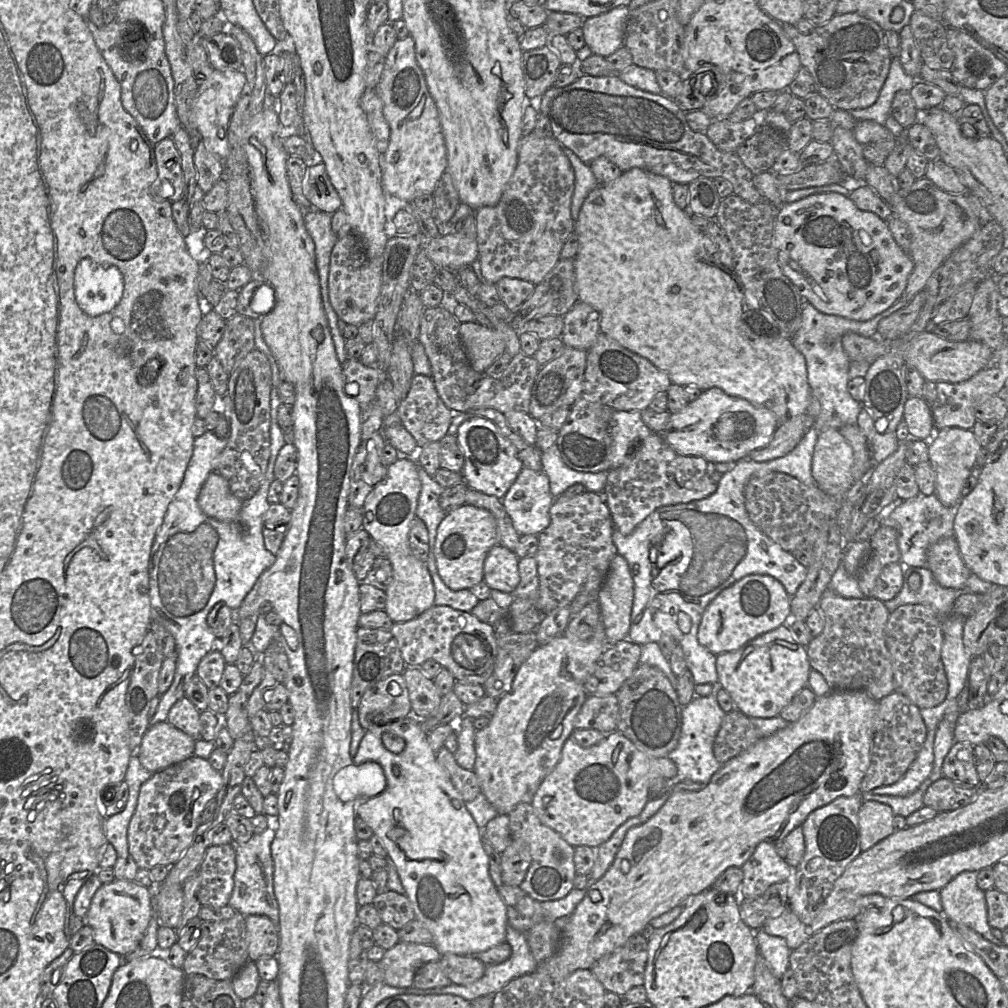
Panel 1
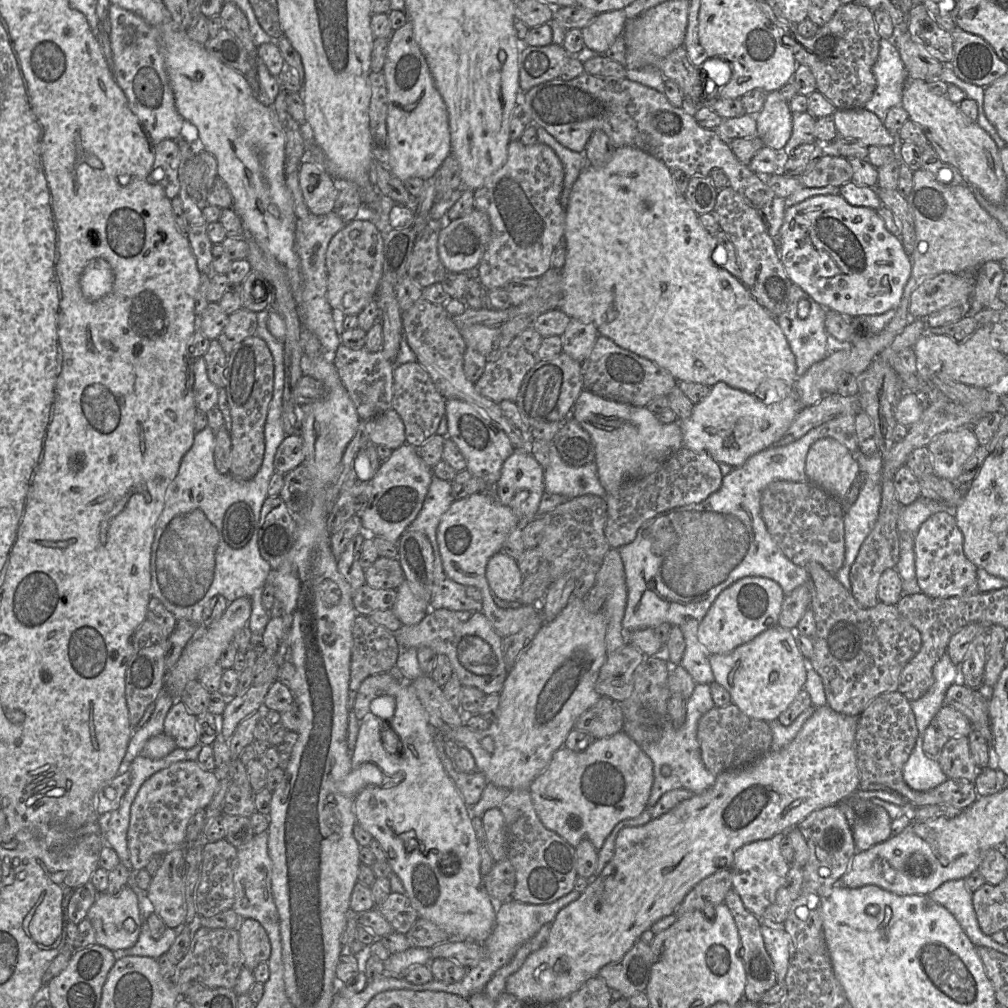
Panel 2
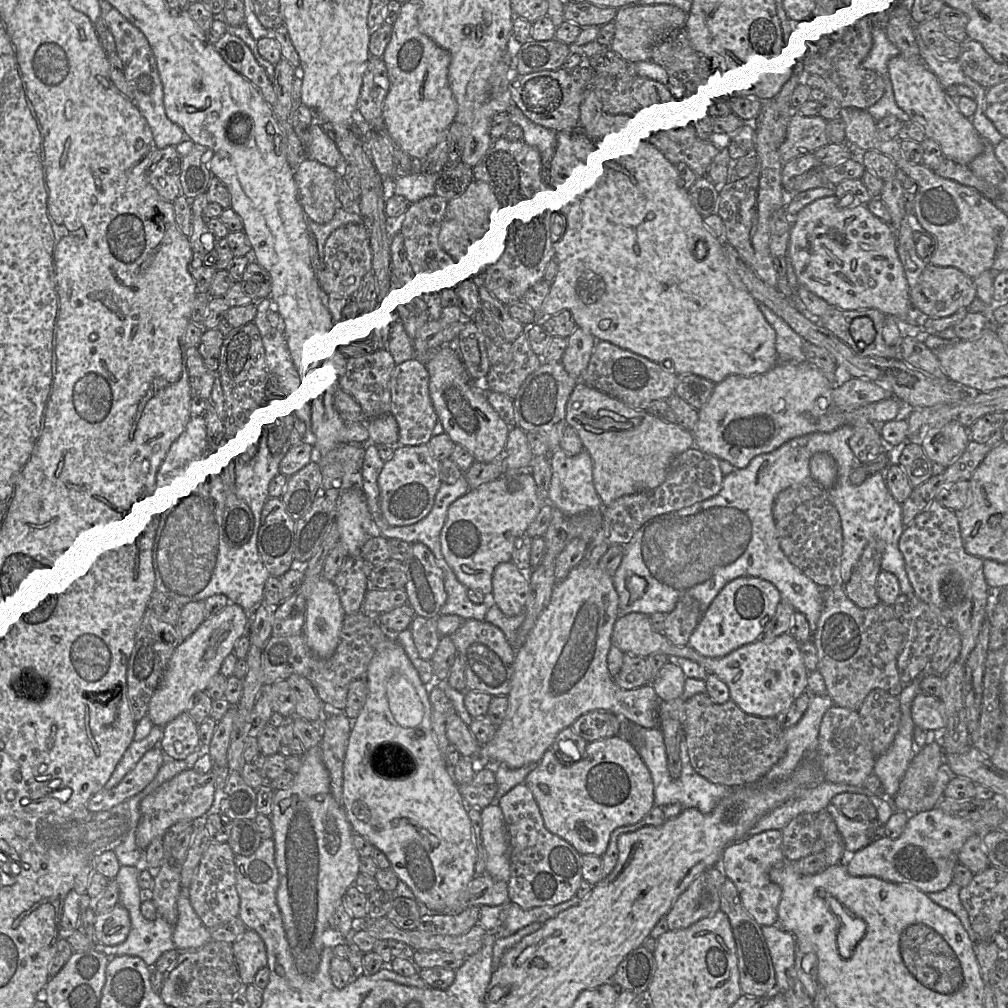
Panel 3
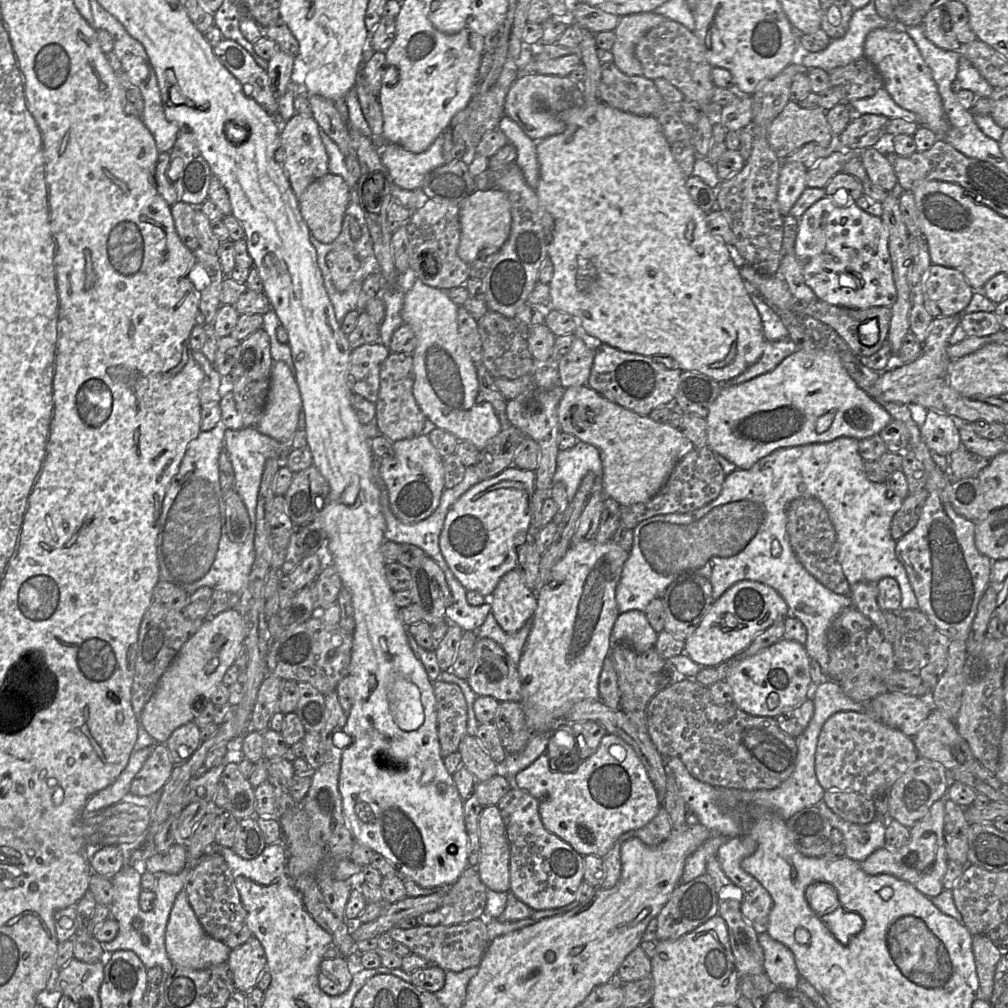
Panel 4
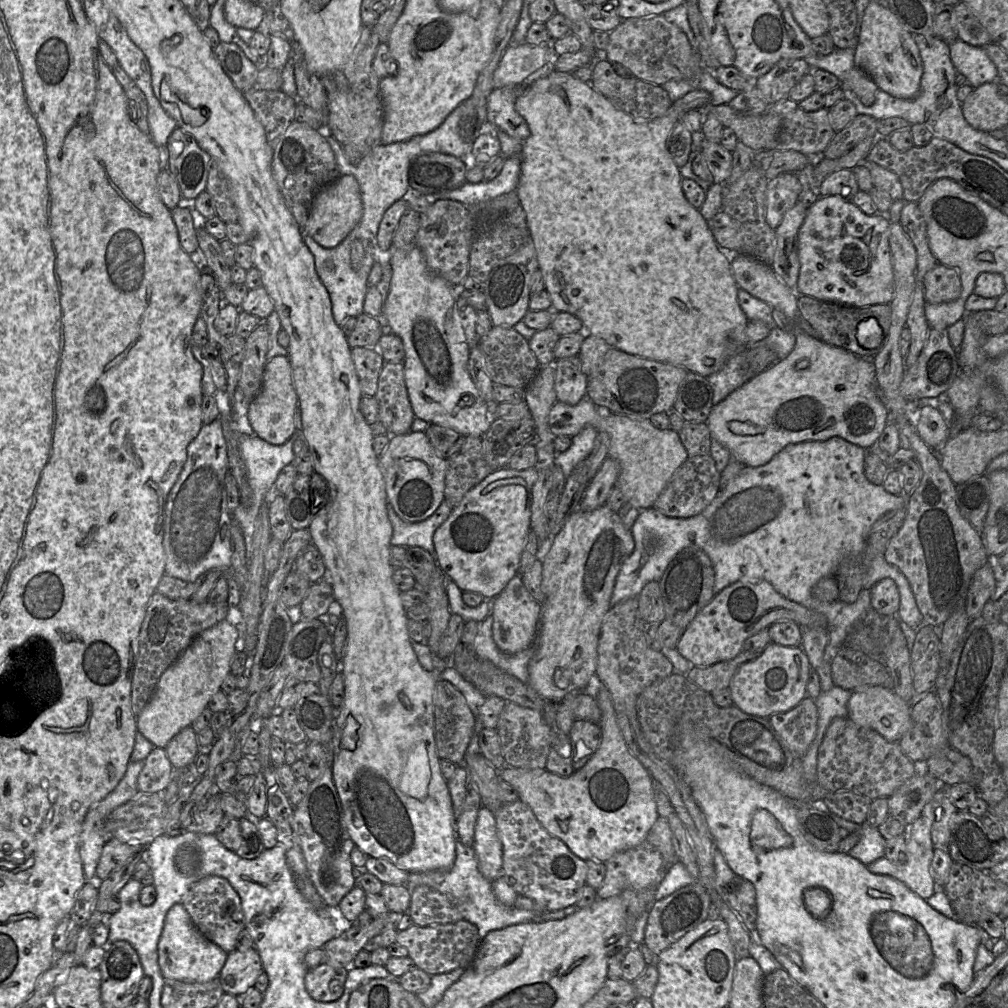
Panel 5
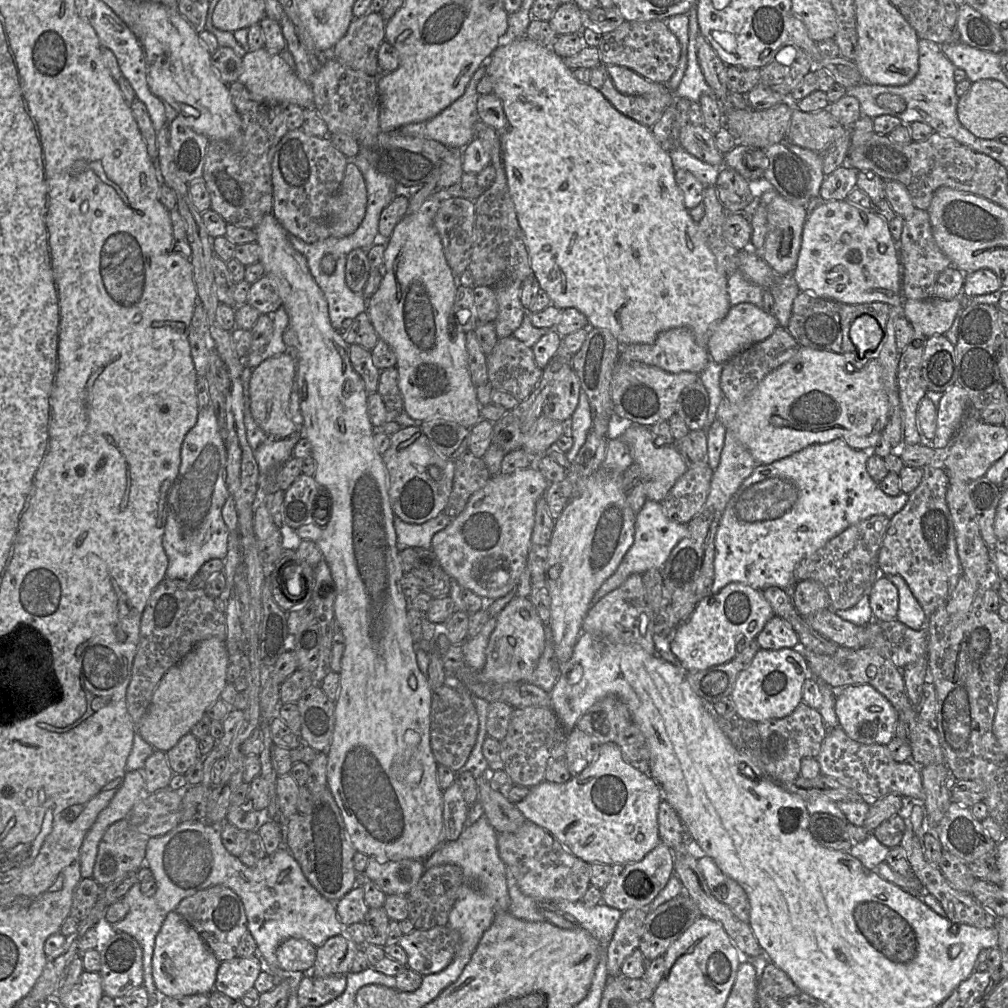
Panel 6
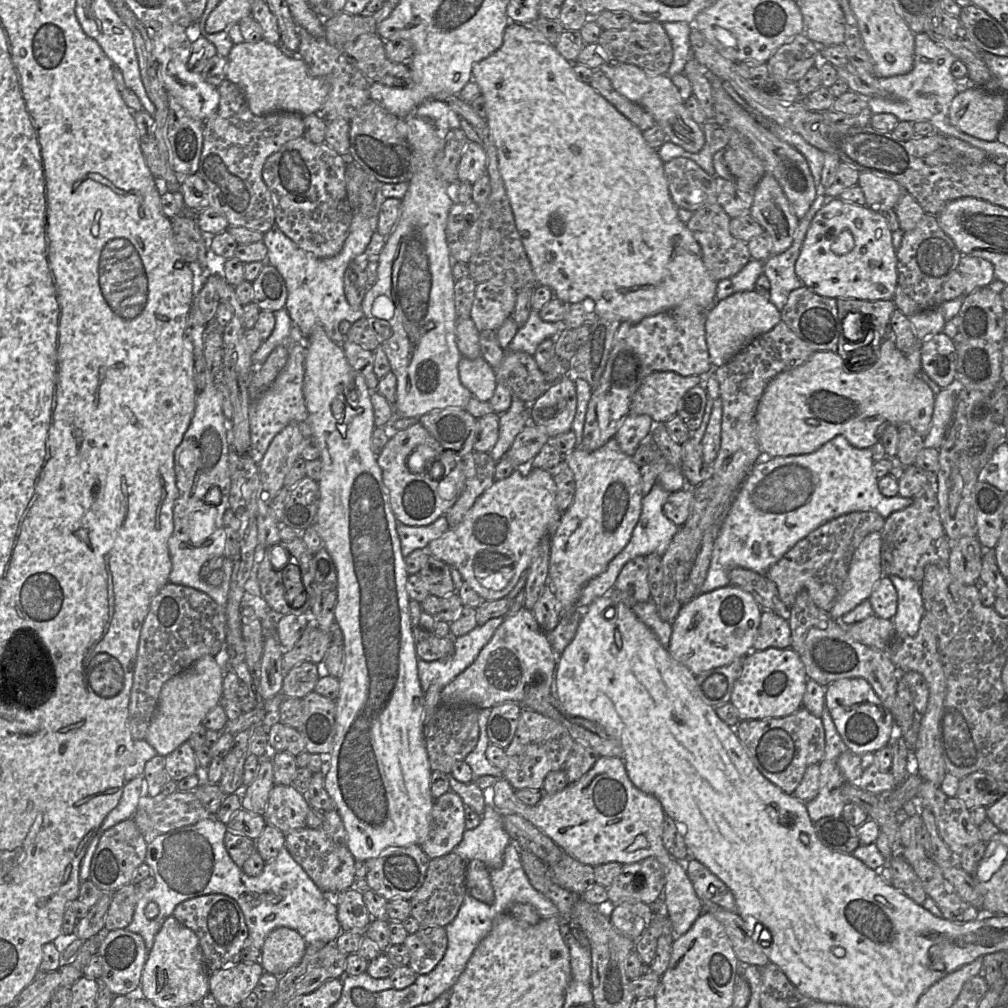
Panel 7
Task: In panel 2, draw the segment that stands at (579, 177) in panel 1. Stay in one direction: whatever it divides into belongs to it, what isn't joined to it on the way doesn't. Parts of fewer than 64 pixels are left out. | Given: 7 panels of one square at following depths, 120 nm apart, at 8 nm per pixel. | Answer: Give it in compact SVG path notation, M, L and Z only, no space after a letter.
M532 120L530 122L530 125L535 127L537 130L538 142L550 146L555 151L555 153L558 155L559 159L561 160L561 162L563 164L564 180L563 180L563 190L562 190L561 196L560 196L560 203L561 203L561 206L563 207L563 209L565 210L565 216L566 216L566 208L568 206L572 187L573 187L575 181L577 180L577 178L579 177L580 173L582 172L582 170L588 165L588 162L583 153L575 152L567 147L563 146L551 134L549 134L543 127L540 127Z

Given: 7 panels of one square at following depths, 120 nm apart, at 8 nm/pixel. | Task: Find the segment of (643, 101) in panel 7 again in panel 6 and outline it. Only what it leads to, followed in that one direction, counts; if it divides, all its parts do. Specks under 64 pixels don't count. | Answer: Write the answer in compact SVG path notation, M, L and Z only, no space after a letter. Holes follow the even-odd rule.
M607 64L606 70L622 94L644 95L666 91L665 84L652 82L625 66ZM686 124L680 133L680 147L703 162L723 166L724 154L716 147L714 134L703 125Z

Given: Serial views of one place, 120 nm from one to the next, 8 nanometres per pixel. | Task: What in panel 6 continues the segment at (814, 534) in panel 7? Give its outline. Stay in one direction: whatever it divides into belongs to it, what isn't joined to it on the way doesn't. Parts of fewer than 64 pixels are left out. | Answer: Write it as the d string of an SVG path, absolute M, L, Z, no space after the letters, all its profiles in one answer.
M874 515L848 527L798 563L794 569L795 581L812 579L820 582L827 590L830 598L830 607L833 610L846 610L853 607L869 591L879 576L878 553L889 522L890 519L884 515Z

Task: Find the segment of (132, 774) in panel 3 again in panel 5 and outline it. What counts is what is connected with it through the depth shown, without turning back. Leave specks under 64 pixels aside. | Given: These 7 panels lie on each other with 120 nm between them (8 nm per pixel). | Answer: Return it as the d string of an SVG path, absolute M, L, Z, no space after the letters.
M154 747L144 760L143 769L138 776L138 790L144 793L161 793L167 787L173 770L165 748Z

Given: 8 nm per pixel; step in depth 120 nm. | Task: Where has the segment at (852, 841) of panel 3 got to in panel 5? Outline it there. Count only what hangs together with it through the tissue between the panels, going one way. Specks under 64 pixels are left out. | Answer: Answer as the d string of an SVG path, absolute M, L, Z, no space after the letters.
M823 799L814 800L809 805L829 814L839 827L846 828L849 832L860 831L860 840L847 854L864 865L884 857L886 839L881 835L877 827L861 825L833 813Z

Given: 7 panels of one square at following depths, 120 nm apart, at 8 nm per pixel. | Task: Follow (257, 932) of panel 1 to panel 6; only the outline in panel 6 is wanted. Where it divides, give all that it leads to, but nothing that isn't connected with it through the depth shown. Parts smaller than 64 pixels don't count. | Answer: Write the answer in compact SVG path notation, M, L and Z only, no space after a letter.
M258 955L246 958L235 956L220 963L214 989L233 1001L241 1000L254 987L264 969L264 963Z

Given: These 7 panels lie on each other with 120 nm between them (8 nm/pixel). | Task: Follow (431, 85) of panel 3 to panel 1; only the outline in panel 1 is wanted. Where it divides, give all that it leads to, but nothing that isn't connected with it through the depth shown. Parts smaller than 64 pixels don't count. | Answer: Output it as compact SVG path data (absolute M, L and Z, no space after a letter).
M410 35L397 39L386 55L384 70L375 90L382 100L383 115L390 127L388 148L379 155L384 192L406 202L413 202L423 194L432 195L446 171L447 150L438 109L417 63L414 39Z

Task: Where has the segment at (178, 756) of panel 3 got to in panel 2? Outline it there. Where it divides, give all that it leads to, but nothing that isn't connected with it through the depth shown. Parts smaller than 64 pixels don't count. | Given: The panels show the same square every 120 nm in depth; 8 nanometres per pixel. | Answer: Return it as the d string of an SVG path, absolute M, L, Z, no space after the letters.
M176 700L165 718L163 733L174 739L177 748L191 749L199 743L197 717Z

